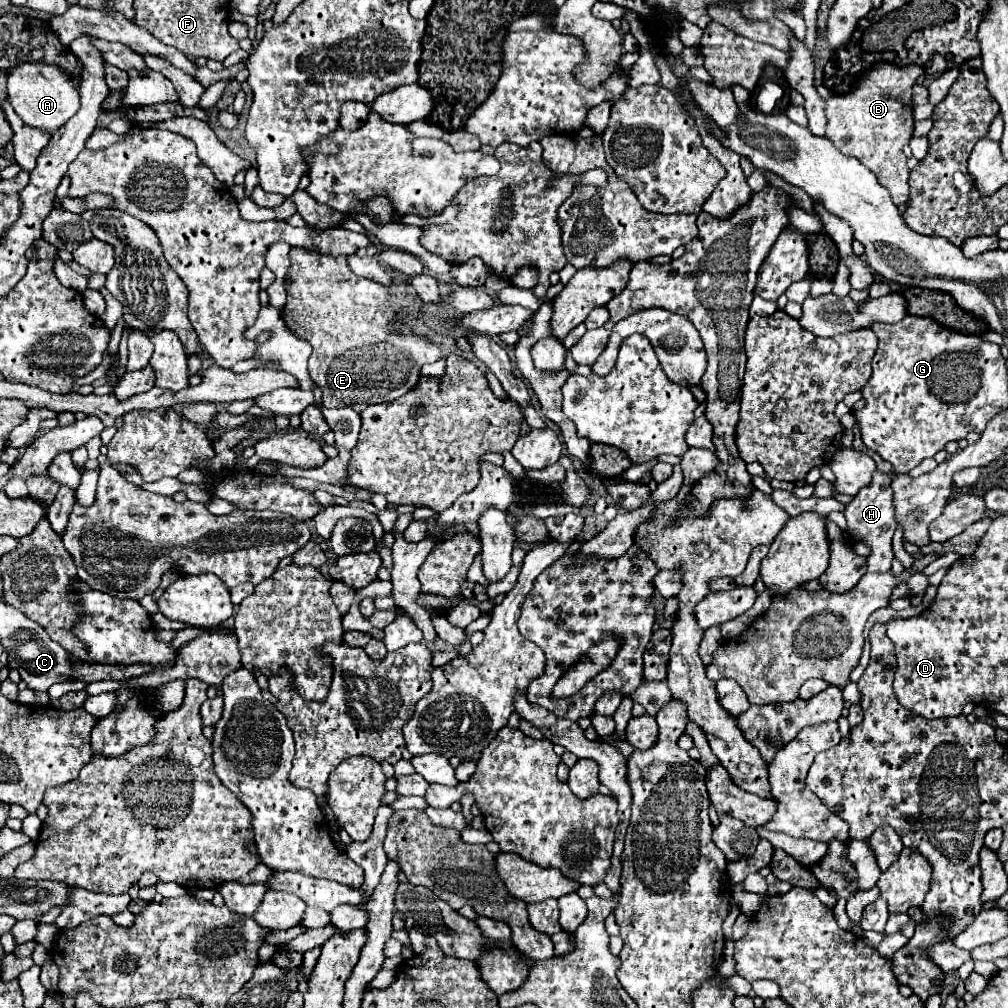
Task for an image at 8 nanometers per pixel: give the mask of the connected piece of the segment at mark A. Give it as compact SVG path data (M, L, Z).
M20 64L8 72L8 102L26 126L54 134L80 106L78 88L72 86L68 74L50 64Z

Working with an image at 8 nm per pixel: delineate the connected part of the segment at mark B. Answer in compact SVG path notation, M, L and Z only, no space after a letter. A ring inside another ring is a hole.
M878 62L856 78L856 86L850 92L832 94L826 100L826 136L842 154L860 158L860 162L880 178L880 184L890 190L896 204L906 204L910 196L910 170L902 148L910 142L914 130L912 86L920 74L924 74L924 70L918 64L896 66L894 62Z

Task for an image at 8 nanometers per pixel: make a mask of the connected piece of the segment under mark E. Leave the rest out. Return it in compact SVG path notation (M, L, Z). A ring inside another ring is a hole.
M292 248L290 262L292 266L286 278L290 278L292 284L286 286L288 298L282 308L282 318L294 334L306 338L314 348L308 360L308 370L310 378L322 390L322 402L326 408L352 408L362 412L368 404L392 402L406 394L412 388L412 382L420 378L422 364L440 358L440 352L432 342L412 334L412 330L400 322L394 308L388 304L388 290L374 280L352 274L346 256L332 258L318 252L306 252L304 248Z

